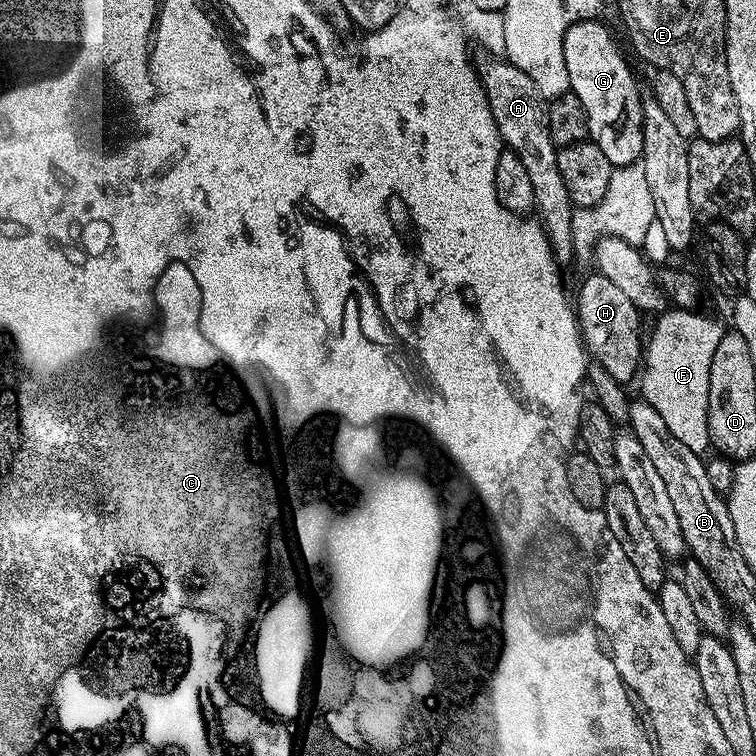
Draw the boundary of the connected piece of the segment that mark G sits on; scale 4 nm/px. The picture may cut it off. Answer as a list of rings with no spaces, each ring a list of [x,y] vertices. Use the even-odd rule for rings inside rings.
[[[600,18],[583,20],[566,30],[566,74],[570,74],[570,91],[582,102],[582,110],[586,110],[592,143],[606,154],[606,158],[610,158],[614,166],[634,164],[644,154],[642,89],[636,85],[636,78],[619,42],[602,21]]]

